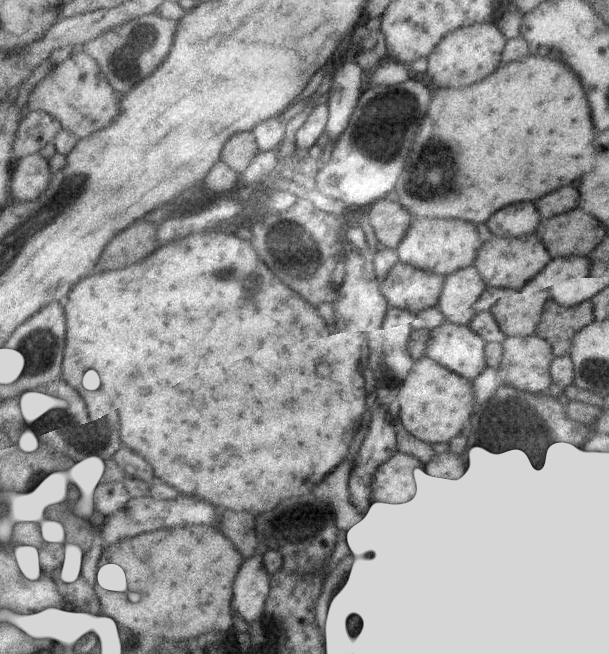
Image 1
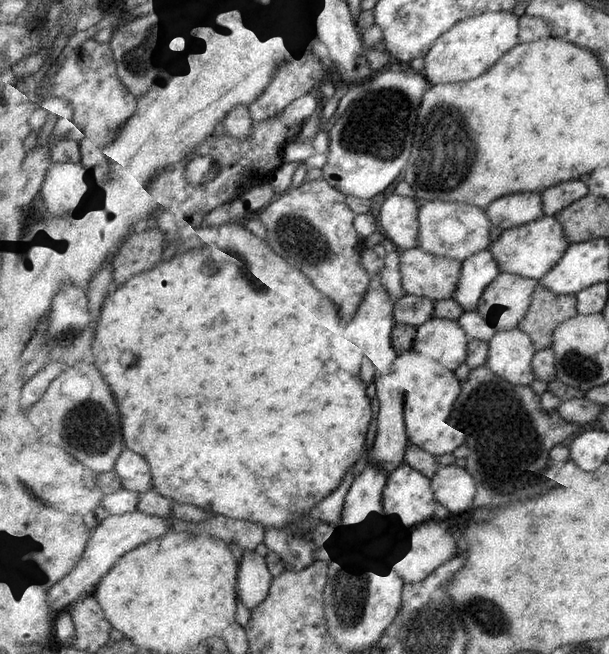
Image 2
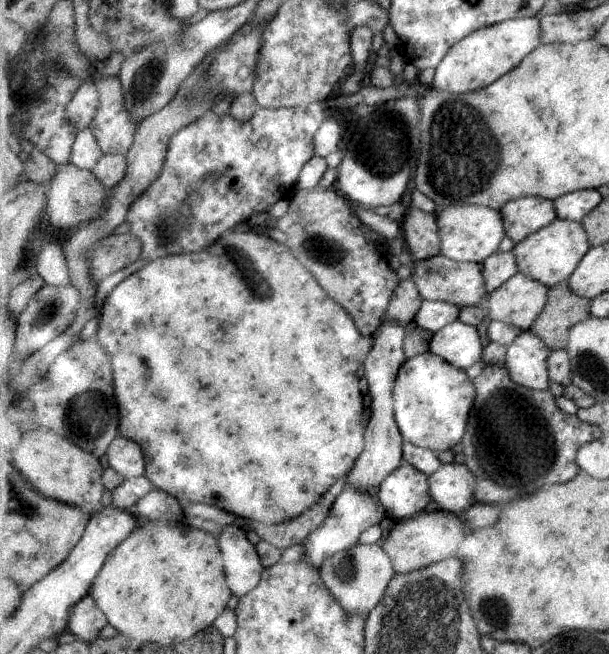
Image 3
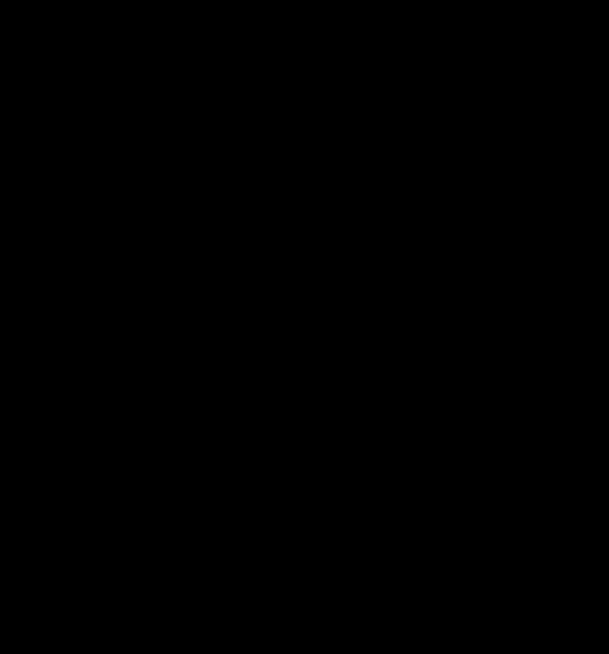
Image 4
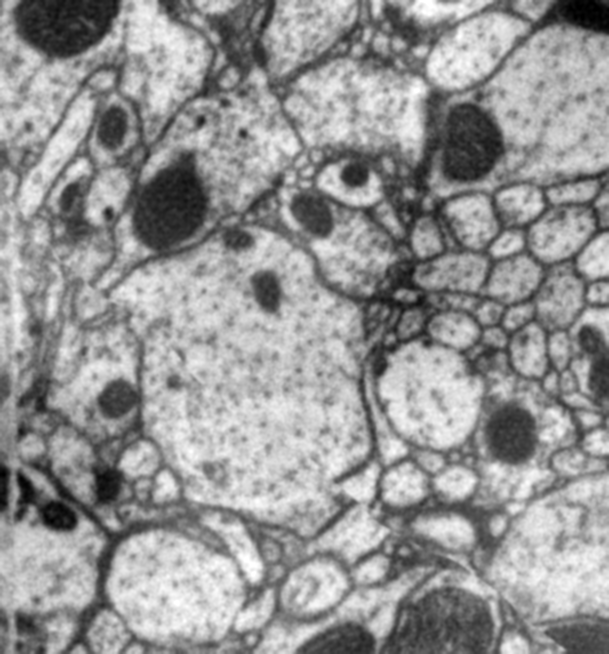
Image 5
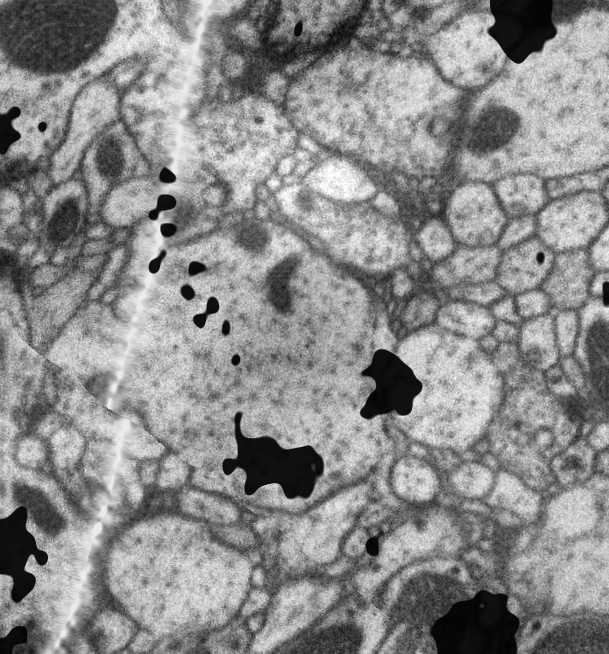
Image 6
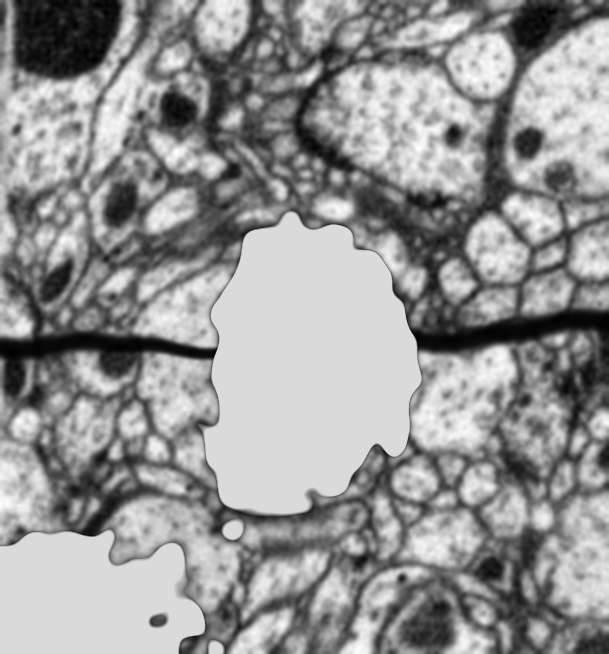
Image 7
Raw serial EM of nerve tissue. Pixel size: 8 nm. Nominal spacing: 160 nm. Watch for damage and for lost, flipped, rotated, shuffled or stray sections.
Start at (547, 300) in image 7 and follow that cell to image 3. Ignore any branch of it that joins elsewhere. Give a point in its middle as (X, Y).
(521, 300)

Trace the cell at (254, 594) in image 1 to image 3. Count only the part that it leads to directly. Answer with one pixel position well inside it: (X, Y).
(244, 565)

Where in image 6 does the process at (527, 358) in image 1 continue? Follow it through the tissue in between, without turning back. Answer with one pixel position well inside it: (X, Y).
(538, 340)

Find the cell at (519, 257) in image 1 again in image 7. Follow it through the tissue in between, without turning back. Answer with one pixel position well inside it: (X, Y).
(602, 251)

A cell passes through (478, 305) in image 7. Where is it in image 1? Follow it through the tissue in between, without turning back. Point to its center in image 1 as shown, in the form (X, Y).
(410, 288)

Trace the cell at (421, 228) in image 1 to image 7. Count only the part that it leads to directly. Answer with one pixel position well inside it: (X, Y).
(498, 252)

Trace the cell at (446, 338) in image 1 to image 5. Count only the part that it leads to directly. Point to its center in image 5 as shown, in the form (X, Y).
(461, 330)

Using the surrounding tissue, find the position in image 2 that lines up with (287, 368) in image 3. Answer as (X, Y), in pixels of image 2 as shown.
(297, 375)

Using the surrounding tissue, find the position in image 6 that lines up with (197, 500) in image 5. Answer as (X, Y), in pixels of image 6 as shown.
(198, 489)

